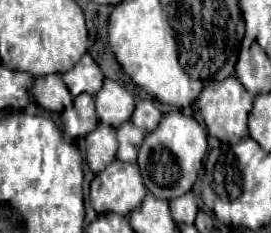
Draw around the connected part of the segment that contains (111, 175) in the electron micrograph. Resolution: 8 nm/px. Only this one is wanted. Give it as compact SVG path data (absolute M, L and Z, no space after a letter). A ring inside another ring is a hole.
M112 161L90 185L90 203L96 213L130 215L146 197L140 169L136 163Z

